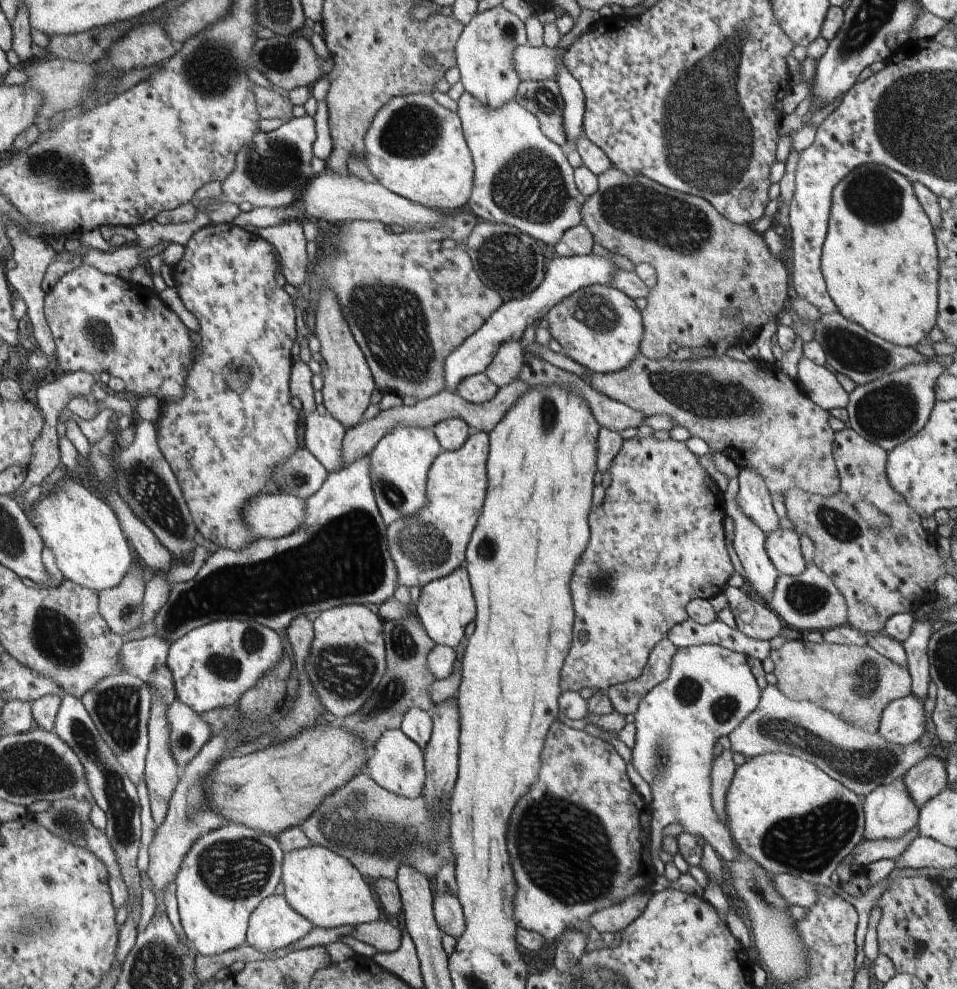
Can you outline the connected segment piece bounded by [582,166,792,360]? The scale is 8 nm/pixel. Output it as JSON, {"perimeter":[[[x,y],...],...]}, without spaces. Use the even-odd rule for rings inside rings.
{"perimeter":[[[611,166],[604,174],[599,176],[598,190],[591,194],[583,204],[582,224],[592,233],[593,242],[600,243],[613,255],[619,256],[622,254],[622,256],[626,256],[635,264],[648,263],[655,268],[657,283],[648,293],[646,297],[647,305],[642,310],[643,340],[640,341],[639,346],[639,352],[650,360],[660,360],[667,357],[670,354],[672,344],[682,348],[708,347],[709,344],[716,345],[719,340],[724,340],[724,338],[734,338],[738,344],[754,342],[764,324],[768,324],[770,321],[777,321],[777,314],[784,308],[786,297],[792,294],[788,287],[788,274],[784,264],[773,256],[765,245],[762,235],[758,234],[752,226],[741,225],[724,218],[724,215],[721,215],[705,198],[669,189],[644,175],[627,175],[624,171]],[[728,308],[738,310],[738,315],[734,316],[734,318],[724,318],[722,312],[728,310]]]}

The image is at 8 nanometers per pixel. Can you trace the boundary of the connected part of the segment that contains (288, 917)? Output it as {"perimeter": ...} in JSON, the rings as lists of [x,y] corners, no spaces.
{"perimeter":[[[284,895],[265,898],[250,915],[246,944],[268,954],[304,938],[313,924],[295,911]]]}

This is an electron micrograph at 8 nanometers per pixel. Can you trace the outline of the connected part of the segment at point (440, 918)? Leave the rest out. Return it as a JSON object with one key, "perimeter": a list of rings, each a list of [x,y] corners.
{"perimeter":[[[448,886],[445,892],[436,891],[434,897],[435,919],[444,933],[458,939],[465,927],[463,908]]]}

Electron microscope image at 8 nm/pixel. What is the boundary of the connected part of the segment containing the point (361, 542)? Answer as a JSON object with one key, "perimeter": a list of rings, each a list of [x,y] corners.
{"perimeter":[[[362,457],[359,461],[352,463],[349,467],[340,468],[340,470],[332,471],[328,473],[326,480],[322,483],[322,486],[312,493],[307,499],[305,499],[305,514],[307,519],[303,520],[303,523],[290,534],[280,538],[256,538],[251,542],[251,545],[246,545],[240,550],[223,549],[219,548],[214,553],[209,554],[202,564],[200,570],[194,578],[188,581],[173,584],[171,591],[169,592],[168,600],[166,604],[156,613],[153,618],[154,636],[164,639],[167,643],[172,644],[183,637],[186,633],[190,633],[193,628],[208,624],[212,621],[219,621],[222,619],[230,620],[240,619],[241,621],[254,621],[261,625],[267,626],[272,630],[284,630],[289,627],[292,621],[300,615],[308,614],[308,612],[323,612],[325,610],[339,607],[342,605],[351,604],[377,604],[380,605],[388,598],[392,598],[394,591],[399,586],[398,582],[398,568],[396,568],[394,560],[391,558],[389,552],[389,546],[387,545],[387,525],[383,521],[383,517],[379,511],[379,505],[375,501],[375,493],[372,490],[371,476],[369,475],[370,469],[369,457]]]}

